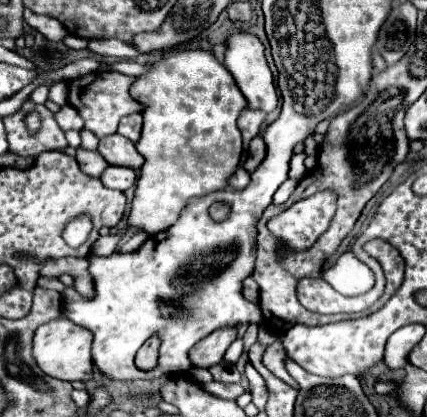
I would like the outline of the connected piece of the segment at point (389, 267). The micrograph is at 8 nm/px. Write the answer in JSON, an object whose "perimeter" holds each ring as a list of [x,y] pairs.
{"perimeter":[[[373,239],[373,241],[365,243],[363,249],[379,261],[385,277],[387,277],[387,287],[385,287],[385,293],[381,295],[381,299],[373,305],[373,309],[361,313],[361,315],[367,315],[367,313],[383,307],[387,303],[387,299],[393,295],[393,291],[397,291],[397,287],[401,285],[401,281],[403,281],[403,259],[401,259],[399,251],[383,239]]]}

